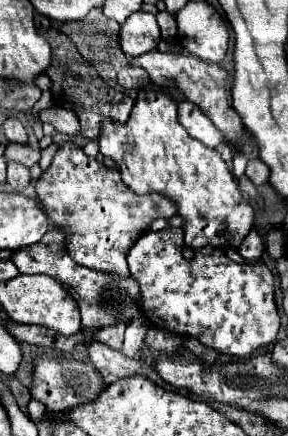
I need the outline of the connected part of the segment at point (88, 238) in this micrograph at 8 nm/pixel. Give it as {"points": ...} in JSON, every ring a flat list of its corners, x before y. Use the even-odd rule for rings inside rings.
{"points":[[73,142,63,144,47,172,37,180,37,198,55,226,65,228,73,236,67,242,69,256,87,268,105,270,127,276,127,250,157,218,175,216,175,206,161,194,139,196,121,180,117,168,107,168,103,162,89,158]]}

